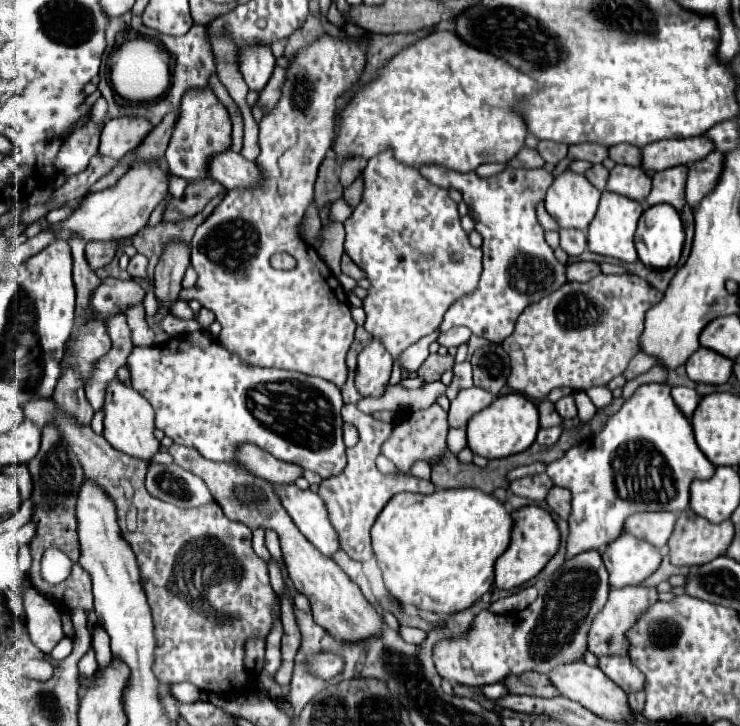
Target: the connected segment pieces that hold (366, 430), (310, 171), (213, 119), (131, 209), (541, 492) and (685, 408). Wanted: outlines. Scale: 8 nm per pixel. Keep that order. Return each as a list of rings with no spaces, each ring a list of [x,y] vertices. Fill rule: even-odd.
[[[345,404],[341,414],[343,414],[343,422],[351,422],[359,430],[359,442],[353,448],[347,448],[347,468],[339,476],[321,482],[319,496],[327,504],[329,518],[333,522],[335,530],[339,532],[343,552],[347,552],[353,560],[367,562],[367,560],[375,558],[375,554],[371,550],[369,532],[371,532],[375,518],[383,510],[383,506],[399,492],[413,490],[419,494],[431,494],[435,490],[435,486],[431,480],[421,480],[421,478],[415,478],[415,476],[401,472],[401,470],[397,474],[379,472],[375,460],[381,454],[383,442],[391,436],[391,424],[379,422],[373,416],[359,412],[355,408],[355,404]]]
[[[325,34],[289,58],[281,98],[259,124],[261,154],[257,158],[257,166],[261,172],[261,184],[255,188],[235,188],[227,192],[215,212],[197,228],[191,242],[191,266],[197,272],[197,282],[191,290],[181,290],[179,294],[183,300],[199,300],[217,316],[217,322],[221,324],[219,342],[243,362],[317,376],[337,388],[343,388],[347,382],[349,370],[345,366],[345,354],[353,342],[357,324],[351,318],[343,286],[321,260],[317,250],[299,238],[297,224],[313,202],[317,168],[333,144],[337,100],[361,80],[369,38],[371,34],[361,34],[359,38],[341,40]],[[275,252],[291,254],[297,260],[297,266],[289,272],[273,270],[269,258]]]
[[[205,86],[205,88],[191,88],[185,92],[181,106],[179,106],[179,118],[173,128],[169,148],[165,152],[165,160],[169,164],[169,172],[173,176],[181,176],[189,182],[197,178],[205,178],[205,162],[213,154],[227,150],[231,146],[231,120],[225,110],[225,106],[219,102],[215,92]]]
[[[159,162],[135,164],[113,188],[87,194],[67,220],[59,224],[49,224],[47,230],[55,236],[55,240],[71,240],[73,236],[85,242],[127,240],[147,226],[151,212],[165,198],[167,194],[165,176],[167,174],[159,168]]]
[[[531,474],[509,482],[509,492],[515,496],[525,496],[529,500],[545,500],[547,490],[553,486],[547,474]]]
[[[675,386],[671,390],[671,396],[675,400],[675,404],[679,406],[679,410],[691,418],[691,414],[695,412],[697,404],[699,404],[699,394],[693,390],[693,388],[687,388],[687,386]]]

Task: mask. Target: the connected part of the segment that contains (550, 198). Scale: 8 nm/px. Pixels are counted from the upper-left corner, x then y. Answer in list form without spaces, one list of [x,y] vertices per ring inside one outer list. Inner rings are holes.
[[[565,170],[555,178],[545,196],[545,208],[561,228],[587,230],[599,204],[601,192],[583,176]]]

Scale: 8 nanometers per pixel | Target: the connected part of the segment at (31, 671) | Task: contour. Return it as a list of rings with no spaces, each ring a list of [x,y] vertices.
[[[29,660],[25,664],[25,676],[35,678],[35,680],[49,680],[51,678],[51,664],[47,660]]]

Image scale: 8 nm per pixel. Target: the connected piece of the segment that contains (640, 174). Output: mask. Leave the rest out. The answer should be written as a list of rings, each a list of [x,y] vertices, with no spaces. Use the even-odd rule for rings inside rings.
[[[617,164],[609,172],[609,180],[607,180],[605,190],[641,202],[641,200],[647,198],[649,190],[651,190],[651,178],[639,166]]]

